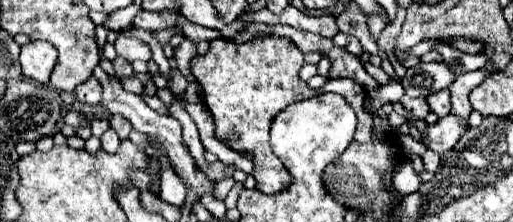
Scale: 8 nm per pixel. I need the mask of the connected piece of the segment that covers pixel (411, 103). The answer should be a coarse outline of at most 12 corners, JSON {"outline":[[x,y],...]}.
{"outline":[[409,95],[401,97],[401,105],[417,119],[429,113],[427,101]]}

